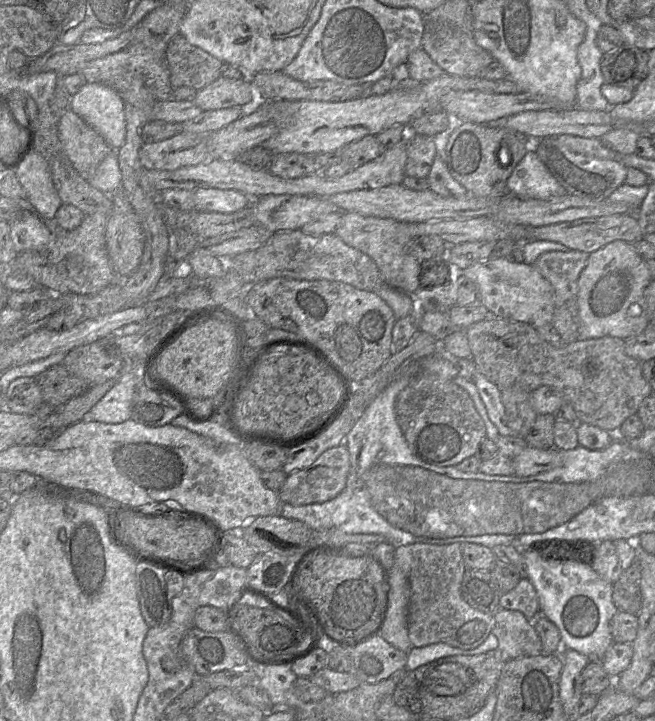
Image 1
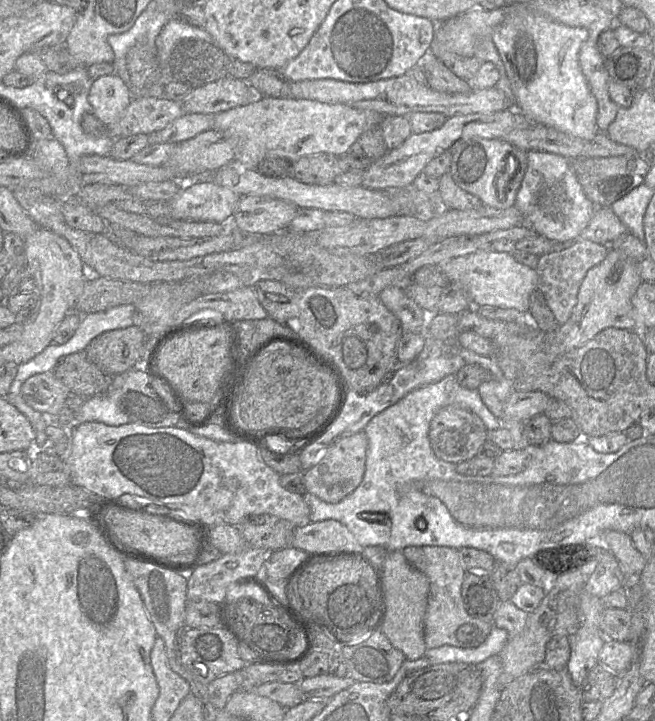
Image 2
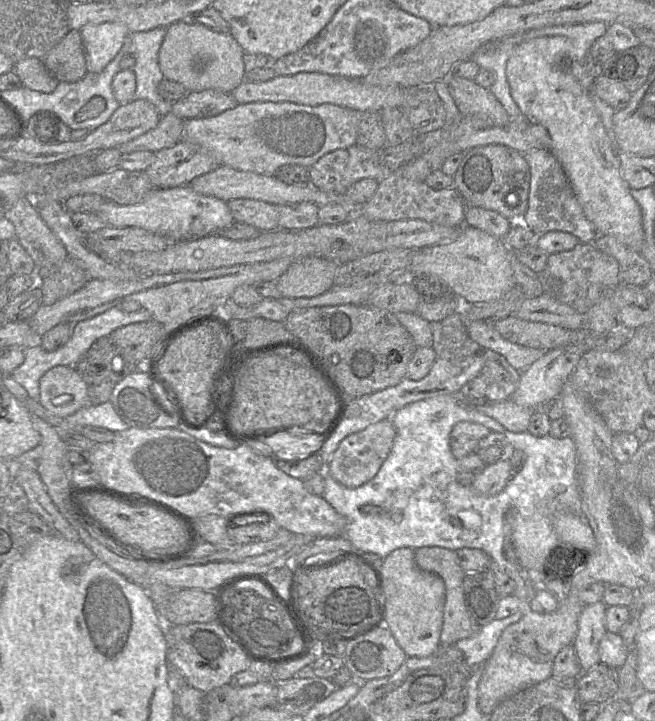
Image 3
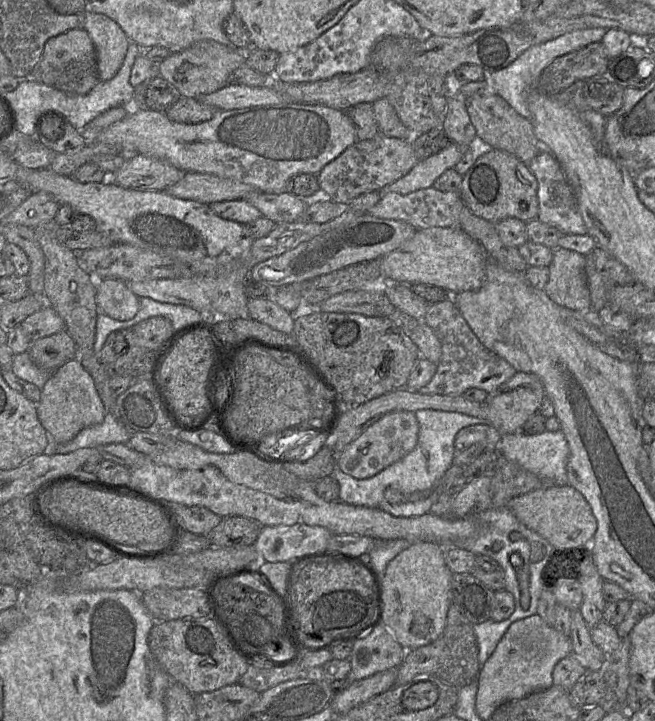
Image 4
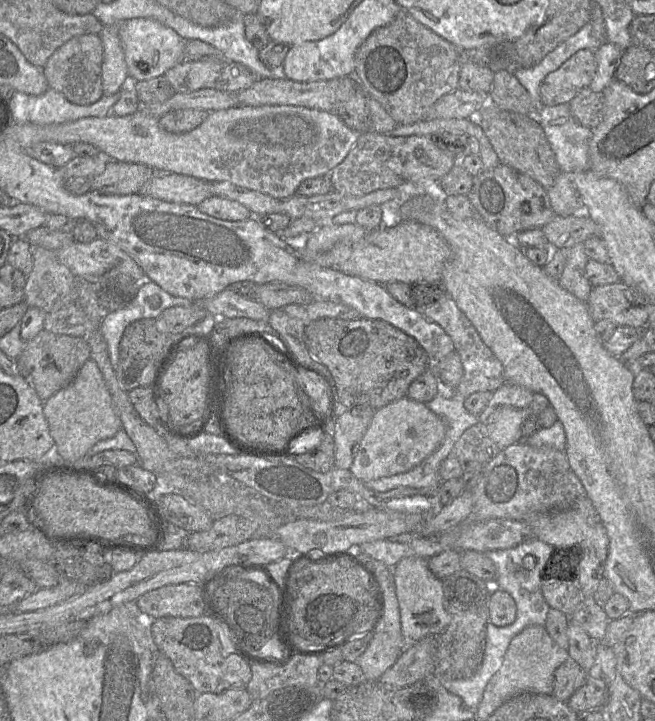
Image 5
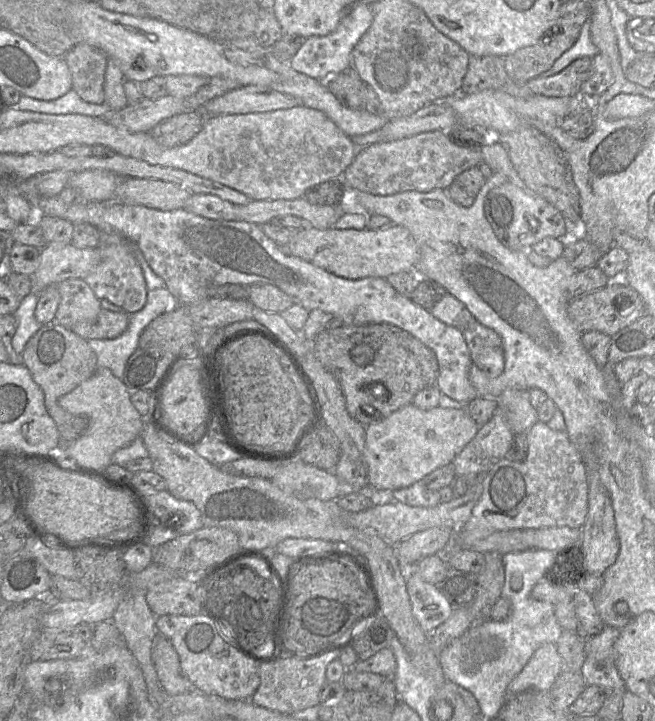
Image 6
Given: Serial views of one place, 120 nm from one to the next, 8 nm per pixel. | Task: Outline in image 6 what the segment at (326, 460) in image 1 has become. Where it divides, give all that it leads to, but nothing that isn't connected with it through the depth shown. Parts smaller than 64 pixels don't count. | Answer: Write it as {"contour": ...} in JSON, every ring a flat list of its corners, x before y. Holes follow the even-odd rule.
{"contour":[[413,402,393,412,387,418,366,426,364,460,368,484,379,492,392,493,406,488,437,468,452,463,463,448,474,440,478,424,465,408,440,406,421,410]]}

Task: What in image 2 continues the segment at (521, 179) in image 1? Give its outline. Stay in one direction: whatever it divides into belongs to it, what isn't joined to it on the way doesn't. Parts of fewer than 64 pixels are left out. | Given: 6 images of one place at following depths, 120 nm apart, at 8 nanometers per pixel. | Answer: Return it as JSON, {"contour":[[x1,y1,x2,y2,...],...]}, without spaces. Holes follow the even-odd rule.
{"contour":[[530,150,527,152,527,170,515,206,523,216,522,226,552,242,574,242,588,226,595,206,588,200,570,165,563,156]]}

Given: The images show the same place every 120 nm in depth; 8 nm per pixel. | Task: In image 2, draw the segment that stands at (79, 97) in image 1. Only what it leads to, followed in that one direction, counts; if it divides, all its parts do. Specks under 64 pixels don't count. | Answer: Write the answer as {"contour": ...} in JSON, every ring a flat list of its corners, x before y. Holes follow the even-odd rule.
{"contour":[[116,73,95,79,88,93,92,113,106,127,120,119,131,100,130,90]]}

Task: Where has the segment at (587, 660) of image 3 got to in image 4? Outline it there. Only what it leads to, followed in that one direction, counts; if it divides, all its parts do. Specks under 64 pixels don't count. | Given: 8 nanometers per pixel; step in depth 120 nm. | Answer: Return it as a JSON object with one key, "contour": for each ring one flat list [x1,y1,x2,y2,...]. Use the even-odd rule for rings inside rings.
{"contour":[[589,547,586,550,580,549,577,554,574,554,573,558,576,559,576,556,577,559,579,558,579,564,578,562,575,564,576,572,573,577,580,582,583,593,583,601,579,611,585,623,591,629,603,620,603,611,607,604,602,591,605,580,597,571]]}

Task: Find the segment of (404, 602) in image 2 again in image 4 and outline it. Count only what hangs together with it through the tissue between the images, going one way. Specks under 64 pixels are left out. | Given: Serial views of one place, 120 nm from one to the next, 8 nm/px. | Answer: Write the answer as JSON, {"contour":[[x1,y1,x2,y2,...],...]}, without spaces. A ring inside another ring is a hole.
{"contour":[[414,542,387,565,381,580,383,625,406,651,434,642,446,629,452,603,452,580,453,574,439,543]]}

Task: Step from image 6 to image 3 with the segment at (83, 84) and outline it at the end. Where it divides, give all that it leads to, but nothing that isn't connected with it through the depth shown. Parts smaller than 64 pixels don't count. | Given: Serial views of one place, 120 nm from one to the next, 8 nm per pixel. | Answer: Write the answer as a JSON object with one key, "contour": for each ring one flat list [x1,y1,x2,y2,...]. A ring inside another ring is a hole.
{"contour":[[70,30,42,61,58,82,80,81,88,73,80,31]]}

